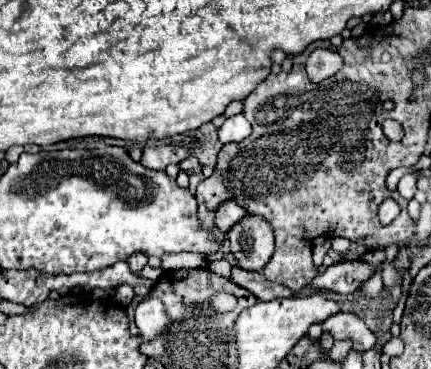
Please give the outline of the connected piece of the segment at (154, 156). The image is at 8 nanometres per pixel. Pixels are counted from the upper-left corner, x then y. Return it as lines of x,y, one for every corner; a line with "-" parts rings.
158,144
158,146
146,146
140,164
150,170
166,170
168,164
180,164
184,158
188,158
190,152
182,146
172,144

